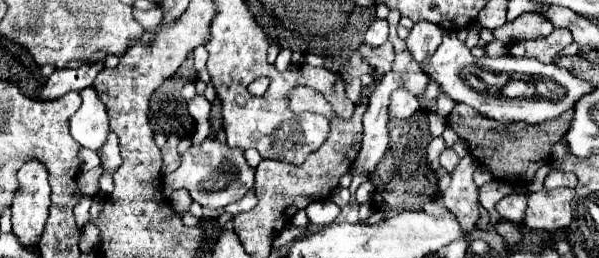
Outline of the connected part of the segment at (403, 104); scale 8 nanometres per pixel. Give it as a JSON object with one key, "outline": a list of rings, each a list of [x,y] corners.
{"outline":[[[397,89],[391,95],[391,103],[389,103],[389,119],[407,119],[411,117],[415,111],[419,109],[419,101],[413,93],[405,91],[405,89]]]}

